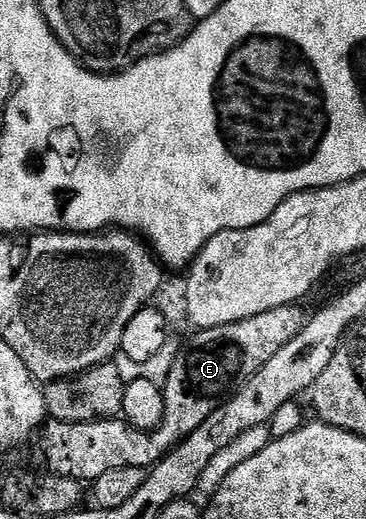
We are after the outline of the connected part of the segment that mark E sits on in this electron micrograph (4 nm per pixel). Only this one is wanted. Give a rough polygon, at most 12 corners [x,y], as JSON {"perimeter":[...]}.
{"perimeter":[[297,305],[197,329],[161,426],[46,420],[48,472],[148,470],[305,324]]}

